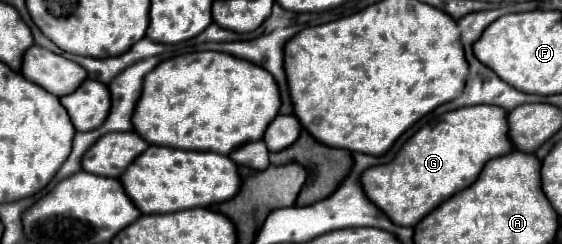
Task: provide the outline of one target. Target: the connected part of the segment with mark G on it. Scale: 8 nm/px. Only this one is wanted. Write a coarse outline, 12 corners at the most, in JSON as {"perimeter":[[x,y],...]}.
{"perimeter":[[477,105],[421,127],[363,173],[415,227],[515,151],[509,113]]}

